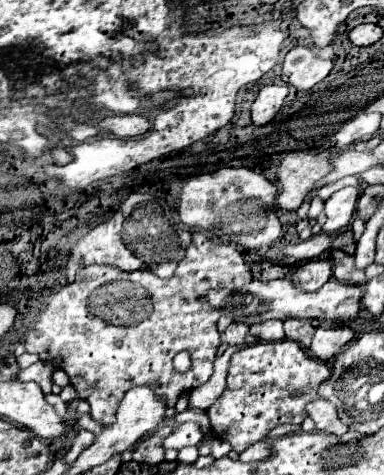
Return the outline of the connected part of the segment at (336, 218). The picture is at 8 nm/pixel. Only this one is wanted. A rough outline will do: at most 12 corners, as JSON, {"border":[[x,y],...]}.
{"border":[[343,188],[325,202],[323,232],[335,234],[355,216],[359,188]]}

